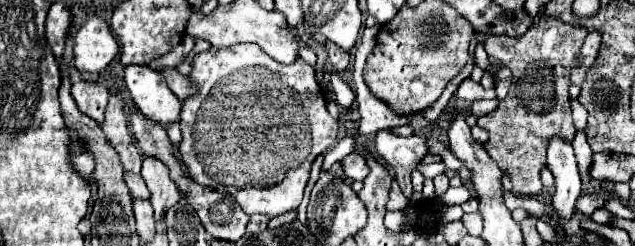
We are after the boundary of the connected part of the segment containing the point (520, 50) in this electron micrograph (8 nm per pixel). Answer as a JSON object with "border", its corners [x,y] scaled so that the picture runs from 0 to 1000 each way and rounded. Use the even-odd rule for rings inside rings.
{"border":[[[850,81],[850,98],[835,114],[822,154],[769,146],[762,163],[765,211],[806,285],[806,341],[800,390],[784,407],[784,439],[753,480],[753,512],[769,528],[772,561],[762,585],[765,618],[787,675],[787,691],[803,707],[809,789],[816,797],[850,789],[850,699],[860,675],[860,577],[866,577],[869,553],[901,577],[907,553],[894,358],[898,293],[907,276],[904,244],[923,138],[926,130],[920,114],[907,114],[882,81]]]}

